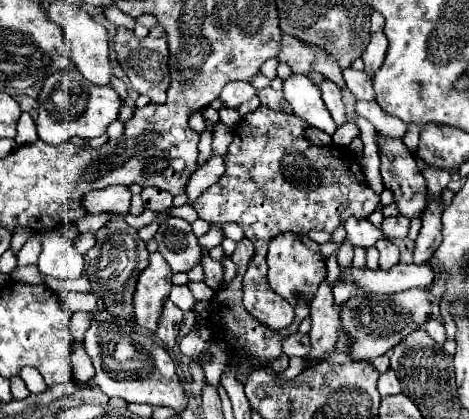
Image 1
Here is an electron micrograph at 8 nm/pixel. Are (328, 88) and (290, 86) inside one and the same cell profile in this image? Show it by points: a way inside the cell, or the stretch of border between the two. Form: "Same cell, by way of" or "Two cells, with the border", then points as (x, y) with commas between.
Two cells, with the border (318, 85), (325, 107), (328, 109), (328, 112), (330, 112), (330, 114), (332, 115), (332, 118), (334, 119), (334, 122), (336, 122), (337, 126)

